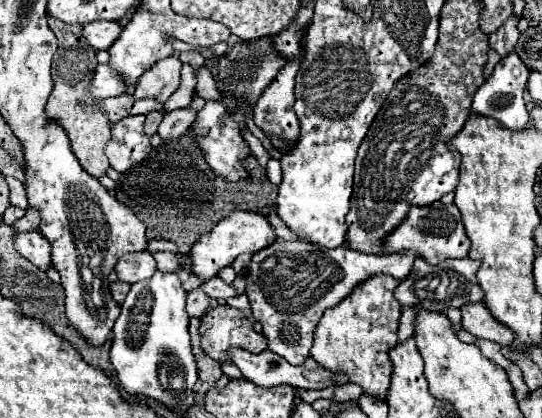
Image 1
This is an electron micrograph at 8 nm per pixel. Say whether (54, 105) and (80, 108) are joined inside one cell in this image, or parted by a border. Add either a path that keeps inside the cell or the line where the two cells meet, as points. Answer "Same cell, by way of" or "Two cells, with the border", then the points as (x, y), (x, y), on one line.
Same cell, by way of (67, 108)

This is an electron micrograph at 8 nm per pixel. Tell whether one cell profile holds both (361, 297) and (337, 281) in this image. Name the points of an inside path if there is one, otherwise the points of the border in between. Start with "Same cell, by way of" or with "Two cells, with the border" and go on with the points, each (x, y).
Two cells, with the border (321, 318), (328, 308), (335, 307), (343, 299), (350, 297), (350, 294), (367, 279), (371, 279), (371, 277), (378, 274), (392, 275), (396, 279)

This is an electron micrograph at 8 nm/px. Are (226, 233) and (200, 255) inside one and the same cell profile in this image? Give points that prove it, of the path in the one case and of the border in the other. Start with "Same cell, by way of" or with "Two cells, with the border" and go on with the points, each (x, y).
Same cell, by way of (216, 250)

